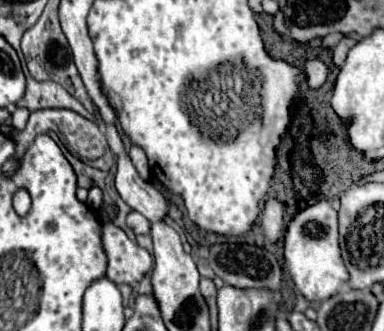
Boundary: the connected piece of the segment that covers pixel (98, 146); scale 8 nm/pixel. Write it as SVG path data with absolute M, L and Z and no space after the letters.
M43 109L43 115L53 119L59 133L63 133L67 139L69 149L75 149L73 153L77 153L81 159L93 161L105 155L105 135L93 121L69 109Z

